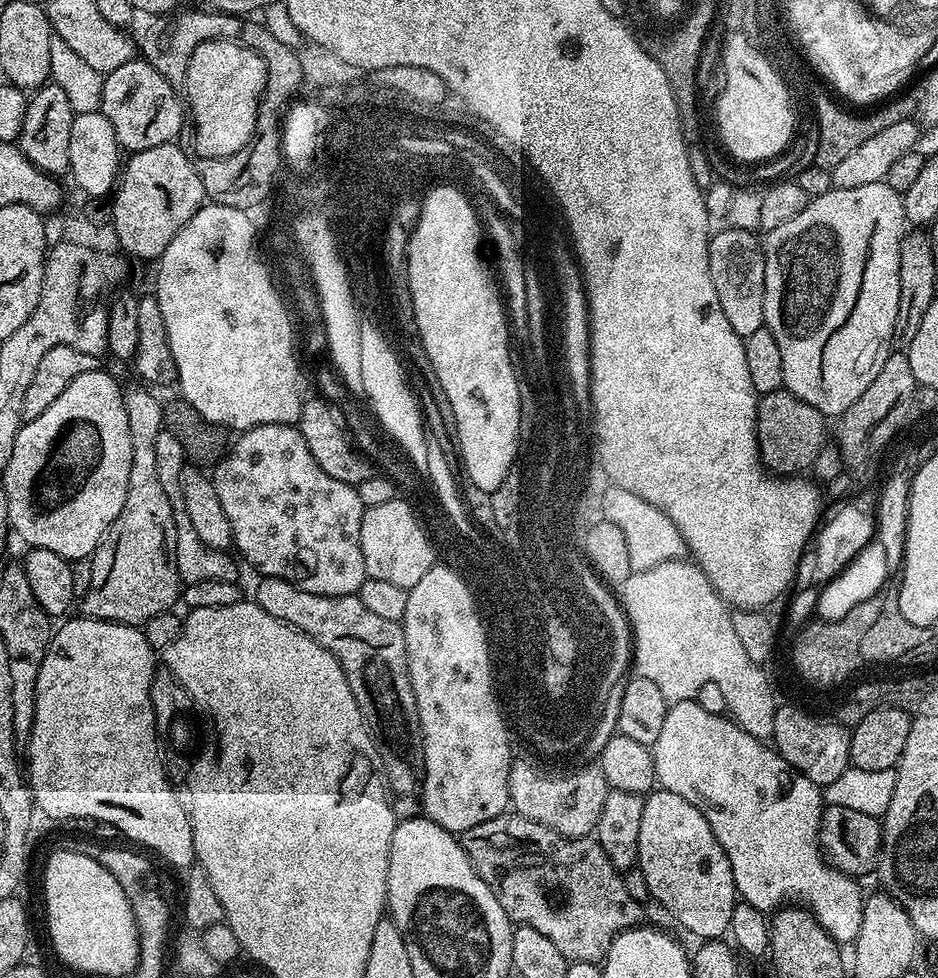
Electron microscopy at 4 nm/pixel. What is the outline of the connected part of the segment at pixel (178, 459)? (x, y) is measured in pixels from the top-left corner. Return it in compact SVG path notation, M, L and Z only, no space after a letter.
M162 430L158 434L158 442L154 442L154 458L158 461L158 482L162 482L162 490L166 490L166 498L172 503L174 526L176 527L176 561L178 574L184 584L194 582L230 582L236 580L236 564L228 557L227 551L206 546L198 534L194 534L194 526L190 526L190 518L186 514L186 502L182 502L182 486L180 475L186 467L186 457L182 442L174 433Z

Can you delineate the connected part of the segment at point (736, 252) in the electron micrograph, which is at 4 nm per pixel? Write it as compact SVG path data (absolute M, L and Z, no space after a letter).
M724 226L717 236L715 233L709 239L708 261L710 262L710 278L714 282L714 290L718 290L718 302L722 302L722 314L726 314L726 322L730 322L734 334L743 338L754 334L754 330L765 327L764 279L766 278L766 266L764 265L764 246L761 237L750 229Z

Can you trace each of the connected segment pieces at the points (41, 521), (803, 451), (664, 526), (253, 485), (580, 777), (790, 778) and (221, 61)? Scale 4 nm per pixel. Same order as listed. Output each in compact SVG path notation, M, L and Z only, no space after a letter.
M106 371L87 372L74 378L70 386L66 386L65 392L53 402L53 404L43 414L38 414L38 418L29 420L21 424L18 430L18 438L14 438L14 450L10 454L10 462L2 474L2 491L10 502L10 518L8 523L11 531L16 532L25 540L28 548L41 548L50 550L58 554L62 559L69 562L74 560L86 560L95 552L100 544L100 539L107 534L109 526L118 518L122 510L122 502L126 502L126 490L130 482L130 462L132 461L132 447L130 446L130 422L126 414L124 405L124 393L122 391L121 381L110 375Z
M785 387L763 393L756 401L756 437L764 467L777 476L795 476L811 469L826 443L824 423L823 412L814 410L810 402L802 402Z
M610 486L604 491L602 513L604 520L621 532L625 540L625 548L633 569L645 569L658 566L667 560L681 559L687 553L687 544L674 522L662 510L658 510L650 502L638 498L638 494L630 494L630 490Z
M267 424L266 426L254 426L246 432L239 433L227 453L215 465L211 473L212 485L222 501L222 510L226 510L226 518L230 518L230 530L235 551L240 551L254 567L260 571L261 577L282 578L298 590L306 590L310 594L322 594L323 596L354 596L359 593L362 582L368 576L366 562L362 558L362 518L365 506L362 498L358 498L355 487L346 482L338 482L338 478L330 478L318 462L314 462L314 454L310 454L310 446L306 446L306 438L302 438L299 427L290 424Z
M520 758L513 759L508 779L508 802L511 811L530 818L542 826L569 838L588 838L595 833L602 802L609 792L606 778L599 767L580 768L565 776L543 776L532 764Z
M695 699L683 700L669 707L666 714L666 723L658 734L658 742L654 742L650 747L659 787L663 791L678 794L678 798L686 798L686 802L698 806L702 810L706 822L710 822L710 830L714 830L714 838L718 838L722 850L726 850L726 858L730 858L736 890L739 899L743 903L754 906L768 914L773 910L783 909L789 902L799 902L816 917L816 921L826 930L826 934L832 937L837 944L844 946L855 941L858 930L862 926L862 910L864 909L866 896L865 893L860 893L860 888L856 885L859 883L853 877L833 868L831 864L825 861L820 851L820 815L824 813L825 805L822 803L822 792L817 784L810 782L810 778L806 778L801 772L794 771L780 757L780 753L776 751L775 747L769 746L765 741L754 738L750 734L746 734L746 730L739 728L727 715L719 716L718 714L710 714L710 710L702 710L702 706L698 706Z
M211 39L210 42L199 43L190 56L188 67L183 69L184 96L190 113L194 120L194 148L195 155L199 159L218 160L222 155L222 116L238 116L242 110L256 110L260 100L260 94L264 81L266 81L266 66L262 55L255 49L242 44L234 43L233 40Z

